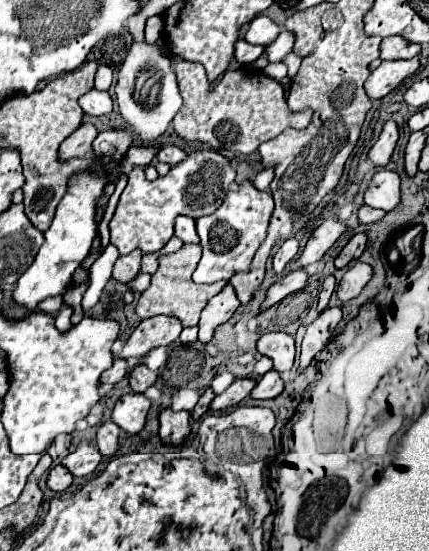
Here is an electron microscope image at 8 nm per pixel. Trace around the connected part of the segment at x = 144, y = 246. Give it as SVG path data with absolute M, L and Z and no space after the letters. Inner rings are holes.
M200 149L190 153L182 163L174 165L168 175L148 181L142 167L130 171L126 189L120 195L116 213L110 221L110 243L118 247L120 255L132 249L142 249L142 253L154 253L162 249L174 231L174 221L178 215L188 215L192 219L210 215L222 205L230 185L236 181L236 171L224 155L212 149Z

